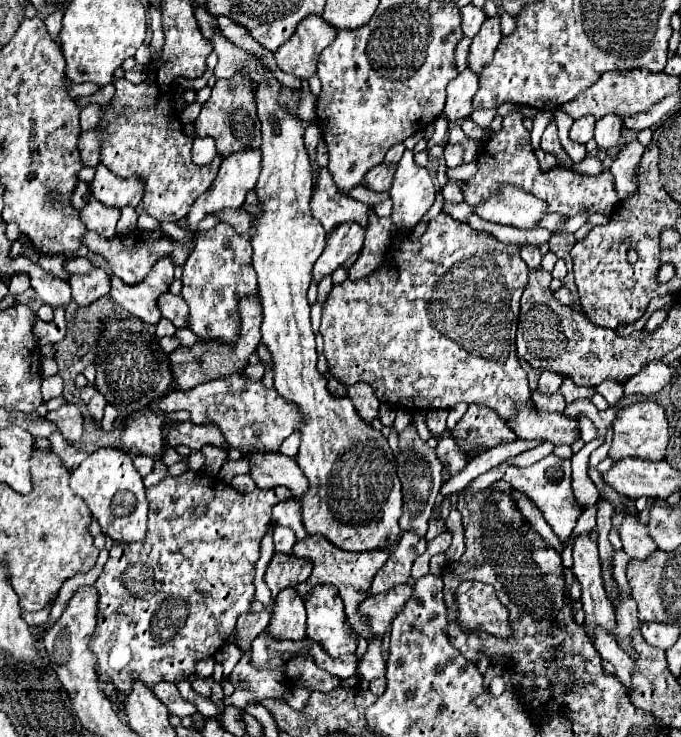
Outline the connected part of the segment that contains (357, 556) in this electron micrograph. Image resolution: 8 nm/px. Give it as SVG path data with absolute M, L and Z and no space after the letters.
M307 535L305 539L297 541L293 545L293 553L297 557L307 557L311 563L313 563L313 573L307 581L299 583L295 587L295 591L301 595L301 599L305 601L307 599L307 593L311 587L315 585L323 585L323 583L331 583L337 587L343 603L345 603L345 613L347 613L347 619L351 623L351 627L365 639L371 637L371 629L365 625L363 617L357 613L357 607L363 599L367 599L367 589L369 589L369 583L373 579L373 575L383 567L383 563L389 559L391 555L391 549L373 549L371 553L347 553L343 549L335 549L335 545L331 545L325 537L319 537L319 535Z

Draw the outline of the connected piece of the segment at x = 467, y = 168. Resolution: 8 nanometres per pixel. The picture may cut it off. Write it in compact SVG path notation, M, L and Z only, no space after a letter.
M474 160L470 163L465 163L455 169L447 168L446 173L450 179L454 180L469 180L477 172L477 161Z

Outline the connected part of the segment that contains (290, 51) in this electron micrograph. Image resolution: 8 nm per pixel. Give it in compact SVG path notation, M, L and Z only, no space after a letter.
M313 15L299 23L299 29L295 31L295 37L287 41L287 45L281 45L279 51L275 51L277 67L285 73L293 73L299 79L309 79L315 75L315 65L319 53L331 45L331 41L337 37L337 29L327 25L323 17Z

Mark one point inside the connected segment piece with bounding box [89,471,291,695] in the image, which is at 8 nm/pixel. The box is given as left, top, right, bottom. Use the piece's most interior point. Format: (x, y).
(165, 603)

